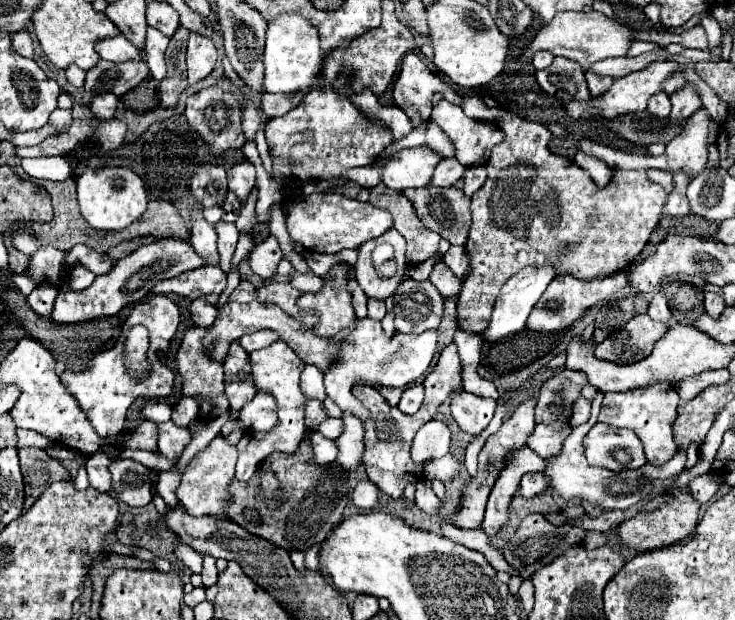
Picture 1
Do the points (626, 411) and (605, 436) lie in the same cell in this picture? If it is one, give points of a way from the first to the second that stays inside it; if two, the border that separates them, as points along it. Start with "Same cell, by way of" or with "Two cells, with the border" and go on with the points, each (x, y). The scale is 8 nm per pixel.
Two cells, with the border (598, 423), (607, 424), (612, 428), (625, 428), (634, 431), (641, 440), (647, 463)

